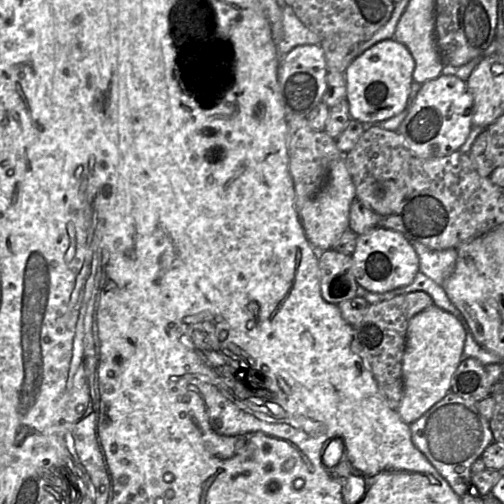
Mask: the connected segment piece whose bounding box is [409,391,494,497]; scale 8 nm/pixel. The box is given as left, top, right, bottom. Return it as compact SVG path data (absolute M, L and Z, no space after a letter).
M449 391L419 419L409 424L414 445L427 457L456 495L472 493L472 464L494 442L489 421L480 413L477 402Z

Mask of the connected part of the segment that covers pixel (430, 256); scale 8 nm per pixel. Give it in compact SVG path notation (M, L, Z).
M410 242L418 254L420 271L442 285L455 268L457 249L434 250L420 242Z

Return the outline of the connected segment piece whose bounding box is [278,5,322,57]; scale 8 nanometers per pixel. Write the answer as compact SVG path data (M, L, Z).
M292 6L282 7L283 38L278 45L279 55L284 57L294 47L304 44L320 44L322 38L311 31L297 17Z

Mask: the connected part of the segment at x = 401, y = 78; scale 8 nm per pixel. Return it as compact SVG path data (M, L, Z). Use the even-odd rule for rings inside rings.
M394 38L379 41L355 57L344 72L351 119L374 125L399 114L408 101L414 68L411 52Z

